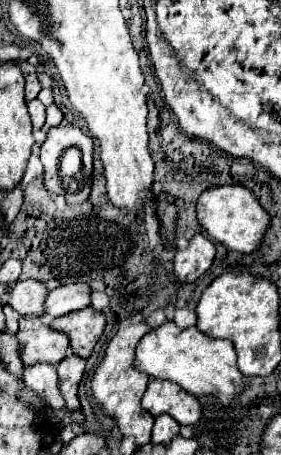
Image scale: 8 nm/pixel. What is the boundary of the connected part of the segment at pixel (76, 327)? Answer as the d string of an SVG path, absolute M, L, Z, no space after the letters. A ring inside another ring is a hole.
M85 307L81 311L53 319L51 329L65 333L71 341L73 353L81 359L87 359L105 329L105 317L93 307Z

